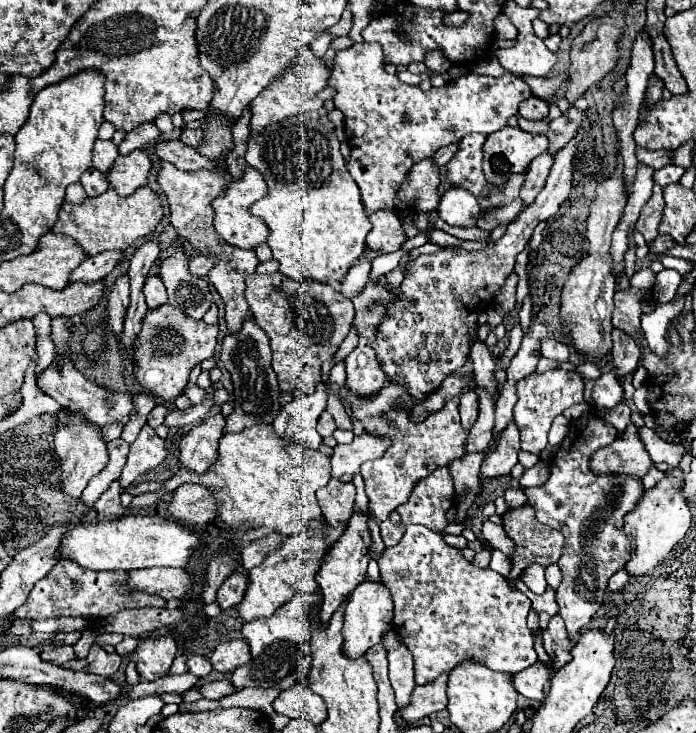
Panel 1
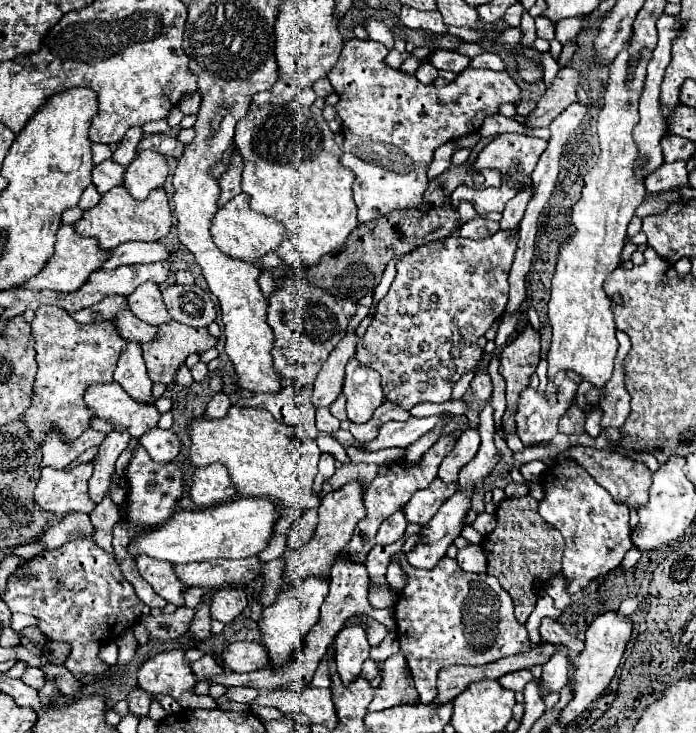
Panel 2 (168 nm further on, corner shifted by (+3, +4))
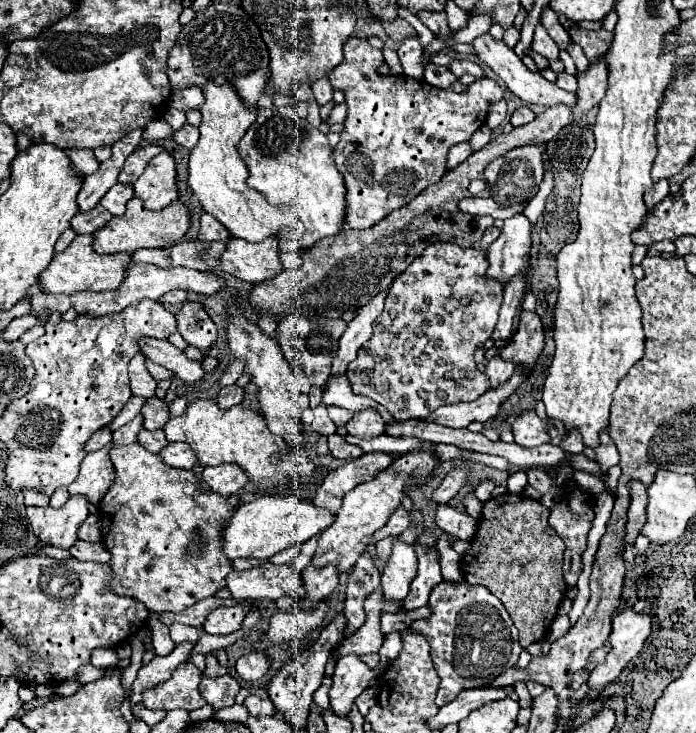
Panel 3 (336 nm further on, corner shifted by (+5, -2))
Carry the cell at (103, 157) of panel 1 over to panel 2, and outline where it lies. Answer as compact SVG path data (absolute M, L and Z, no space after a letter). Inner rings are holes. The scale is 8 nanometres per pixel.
M107 159L105 163L93 167L93 185L103 195L111 187L117 187L123 183L123 173L125 173L125 169L121 165L111 163L111 159Z

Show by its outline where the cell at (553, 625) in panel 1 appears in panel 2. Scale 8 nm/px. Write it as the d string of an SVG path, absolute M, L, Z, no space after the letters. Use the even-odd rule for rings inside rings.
M559 645L559 651L543 665L543 675L541 675L541 683L543 683L543 695L551 693L551 691L559 691L567 681L569 681L569 649Z

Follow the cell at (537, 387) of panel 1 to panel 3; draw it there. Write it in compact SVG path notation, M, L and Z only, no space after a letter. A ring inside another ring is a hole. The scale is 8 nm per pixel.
M523 411L513 423L515 443L523 447L537 447L541 443L551 443L557 437L557 429L537 417L535 411Z

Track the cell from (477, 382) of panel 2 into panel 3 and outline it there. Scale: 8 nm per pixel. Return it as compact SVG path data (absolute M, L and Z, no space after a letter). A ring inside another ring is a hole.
M497 355L491 357L489 363L485 365L485 375L489 377L489 383L493 387L507 383L513 377L513 371L515 371L515 365L511 361L505 361L505 359L497 357Z

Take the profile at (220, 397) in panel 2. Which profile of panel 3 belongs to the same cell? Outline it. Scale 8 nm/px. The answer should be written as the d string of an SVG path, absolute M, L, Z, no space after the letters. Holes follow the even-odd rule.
M233 385L233 387L225 387L219 391L217 405L219 405L219 409L231 409L233 405L239 405L241 399L243 399L243 389Z

